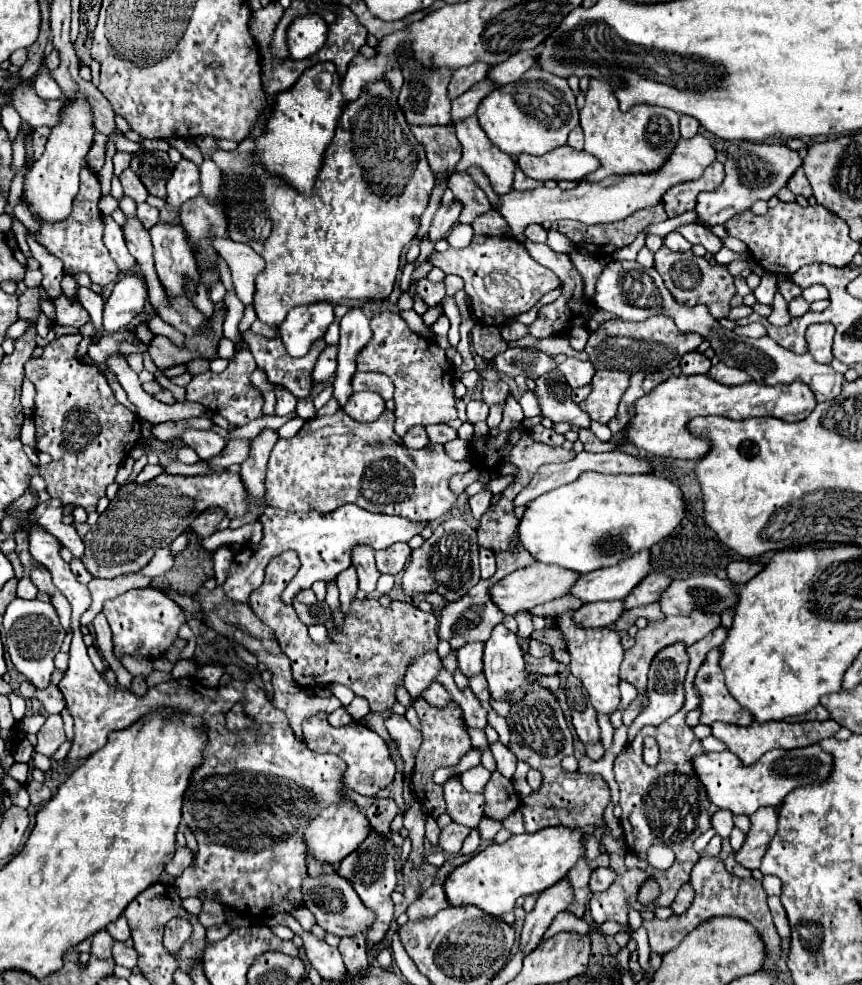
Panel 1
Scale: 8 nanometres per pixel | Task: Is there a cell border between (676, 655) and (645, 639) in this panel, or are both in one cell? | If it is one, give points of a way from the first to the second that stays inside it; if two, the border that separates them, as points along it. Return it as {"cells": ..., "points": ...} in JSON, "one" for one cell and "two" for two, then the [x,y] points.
{"cells":"two","points":[[647,694],[647,673],[656,654],[660,650],[677,643],[684,643],[687,647]]}

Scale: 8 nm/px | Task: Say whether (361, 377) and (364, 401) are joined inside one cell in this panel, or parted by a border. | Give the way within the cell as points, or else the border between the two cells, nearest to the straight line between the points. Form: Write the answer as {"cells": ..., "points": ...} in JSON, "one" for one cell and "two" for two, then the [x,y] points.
{"cells":"two","points":[[353,393],[361,391],[377,392],[385,401]]}

